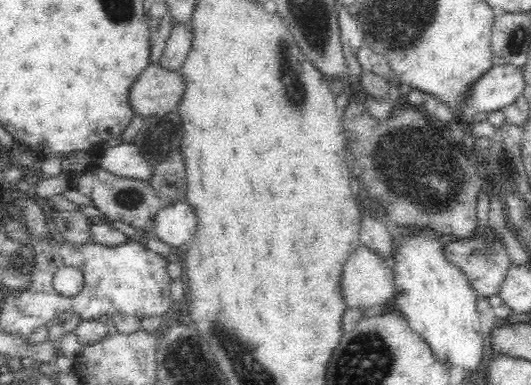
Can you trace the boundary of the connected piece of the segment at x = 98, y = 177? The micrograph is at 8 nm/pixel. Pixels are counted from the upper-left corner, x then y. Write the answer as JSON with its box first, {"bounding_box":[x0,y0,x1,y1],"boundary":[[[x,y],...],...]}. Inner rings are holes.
{"bounding_box":[72,167,163,230],"boundary":[[[101,167],[86,176],[72,175],[73,184],[82,194],[89,196],[92,204],[103,214],[103,221],[122,226],[128,230],[146,227],[148,220],[154,218],[156,211],[163,206],[161,198],[152,190],[148,181],[120,178],[106,172]]]}

